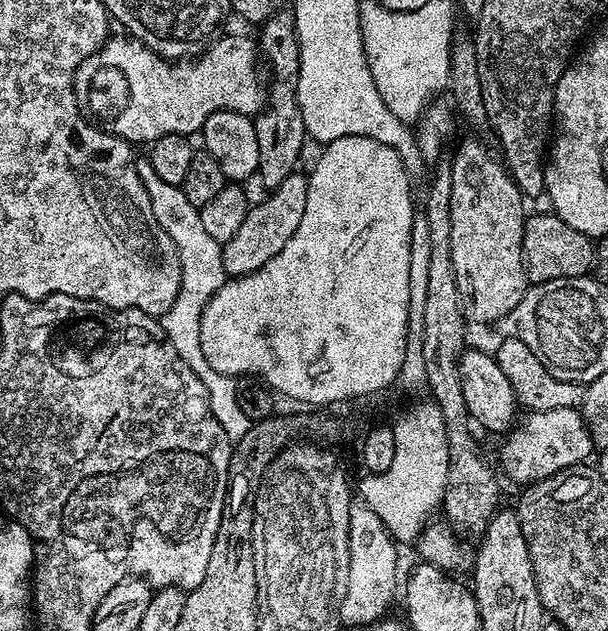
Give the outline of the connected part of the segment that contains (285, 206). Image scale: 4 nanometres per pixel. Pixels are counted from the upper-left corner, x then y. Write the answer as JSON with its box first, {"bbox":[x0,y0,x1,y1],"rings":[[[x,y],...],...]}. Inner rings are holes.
{"bbox":[221,171,309,278],"rings":[[[295,171],[279,187],[268,194],[266,201],[261,201],[250,208],[249,213],[239,226],[239,231],[231,235],[221,246],[223,255],[223,267],[230,278],[245,277],[249,273],[259,271],[263,263],[275,259],[287,239],[295,235],[299,223],[303,219],[303,210],[307,208],[307,187],[309,186],[308,176],[304,172]]]}

